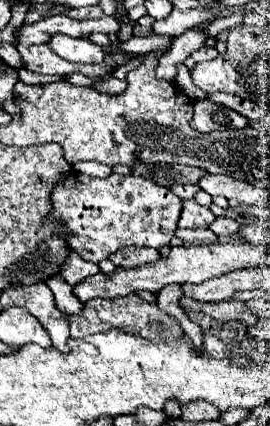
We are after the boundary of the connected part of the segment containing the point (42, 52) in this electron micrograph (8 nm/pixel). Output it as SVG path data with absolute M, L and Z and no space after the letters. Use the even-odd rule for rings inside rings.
M16 45L16 49L22 57L24 69L42 73L42 75L82 73L88 77L100 77L100 75L106 75L114 65L124 65L128 61L128 59L124 59L124 53L118 53L114 57L110 57L110 53L106 53L104 63L100 63L100 65L76 65L76 63L64 61L62 57L54 55L54 51L50 51L50 47L46 47L46 45L34 45L34 47L18 47Z

